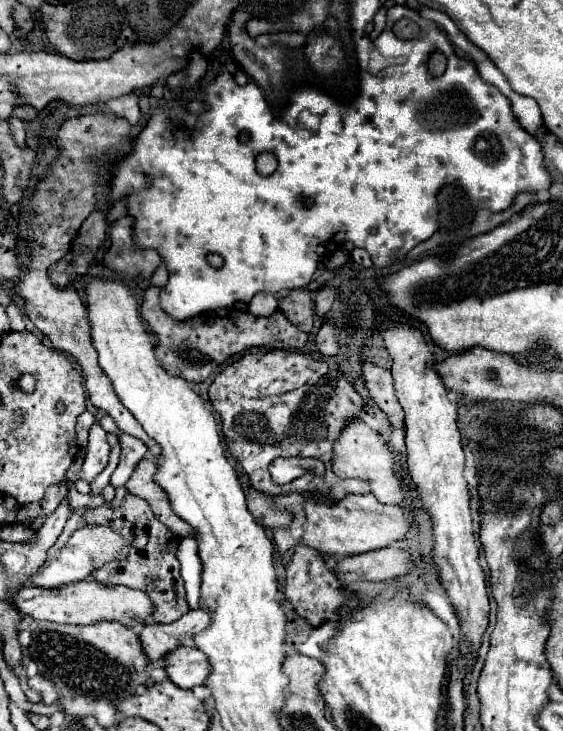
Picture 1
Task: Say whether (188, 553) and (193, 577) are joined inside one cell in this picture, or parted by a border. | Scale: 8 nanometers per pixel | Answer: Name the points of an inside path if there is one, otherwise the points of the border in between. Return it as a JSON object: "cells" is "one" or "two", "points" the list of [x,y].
{"cells":"one","points":[[190,565]]}

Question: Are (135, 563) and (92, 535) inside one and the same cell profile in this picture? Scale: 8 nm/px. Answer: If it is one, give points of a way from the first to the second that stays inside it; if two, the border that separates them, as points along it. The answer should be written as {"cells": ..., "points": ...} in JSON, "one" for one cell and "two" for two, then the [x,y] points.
{"cells":"two","points":[[88,524],[115,527],[117,531],[131,539],[134,547],[130,550],[126,560],[113,561],[105,565],[103,569],[96,571]]}

